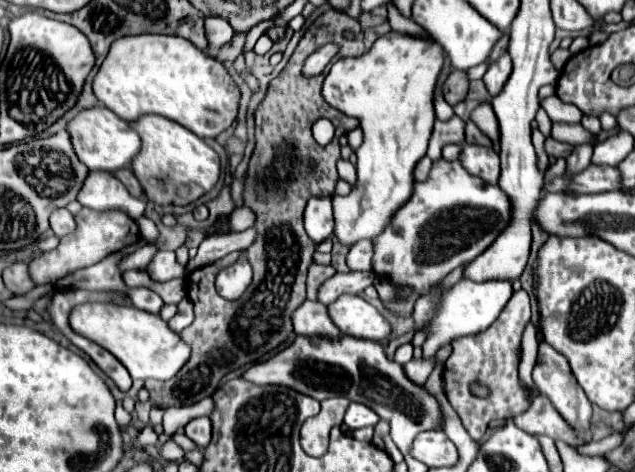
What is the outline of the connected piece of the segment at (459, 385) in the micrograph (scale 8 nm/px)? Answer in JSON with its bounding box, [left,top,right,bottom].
[444,290,530,442]

